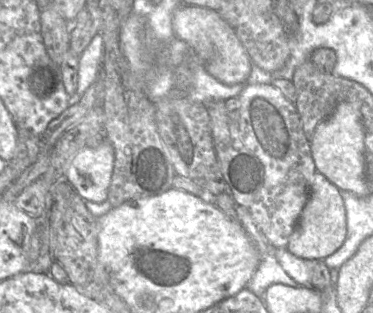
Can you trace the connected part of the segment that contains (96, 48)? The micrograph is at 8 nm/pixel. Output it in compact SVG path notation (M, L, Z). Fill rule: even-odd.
M98 33L79 55L77 87L75 94L71 97L71 104L78 102L80 95L97 78L103 57L103 49L103 36Z

